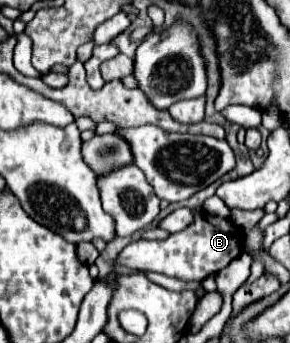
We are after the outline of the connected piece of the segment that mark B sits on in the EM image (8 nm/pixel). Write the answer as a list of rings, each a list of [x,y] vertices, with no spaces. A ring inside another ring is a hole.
[[[196,210],[196,220],[182,232],[170,234],[166,240],[138,240],[130,242],[112,262],[112,266],[126,266],[132,270],[152,270],[178,280],[200,282],[208,274],[216,274],[228,266],[242,252],[242,230],[230,220],[210,216],[204,210]]]

